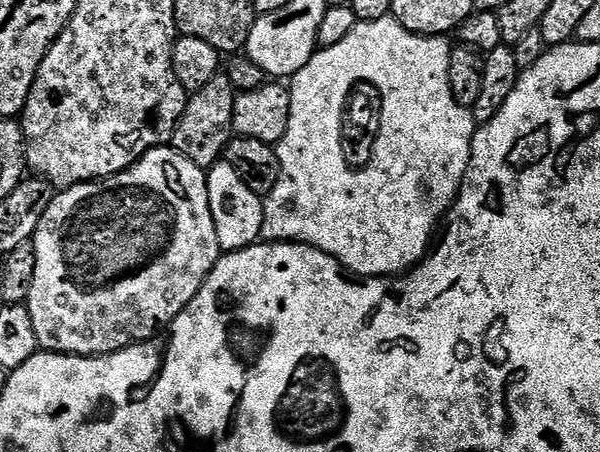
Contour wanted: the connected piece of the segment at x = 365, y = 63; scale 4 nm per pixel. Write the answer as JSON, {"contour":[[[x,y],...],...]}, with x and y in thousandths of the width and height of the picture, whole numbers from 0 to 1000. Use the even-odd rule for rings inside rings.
{"contour":[[[647,38],[620,51],[593,49],[588,73],[582,73],[575,91],[562,91],[562,100],[527,111],[522,128],[488,168],[482,184],[485,206],[482,285],[475,285],[475,303],[468,303],[468,312],[458,325],[462,347],[468,356],[468,392],[452,420],[452,429],[438,445],[437,527],[443,535],[513,538],[518,546],[532,546],[593,613],[622,608],[657,613],[683,600],[687,591],[705,580],[720,544],[722,522],[735,487],[765,431],[765,412],[772,407],[772,394],[778,389],[778,367],[785,354],[785,314],[795,288],[790,252],[757,221],[755,201],[748,188],[748,139],[755,104],[745,93],[747,88],[737,77],[682,73],[682,64],[675,64],[658,42]],[[592,175],[618,175],[618,184],[632,184],[632,192],[638,192],[638,210],[645,210],[645,246],[638,246],[638,299],[632,299],[632,325],[625,325],[625,352],[608,352],[600,358],[600,369],[590,369],[578,354],[582,336],[568,321],[568,303],[578,296],[572,292],[572,281],[565,281],[565,263],[572,263],[572,246],[578,246],[578,237],[572,237],[572,210],[578,210],[578,192],[585,192]],[[712,378],[718,378],[718,423],[712,423]]]}

